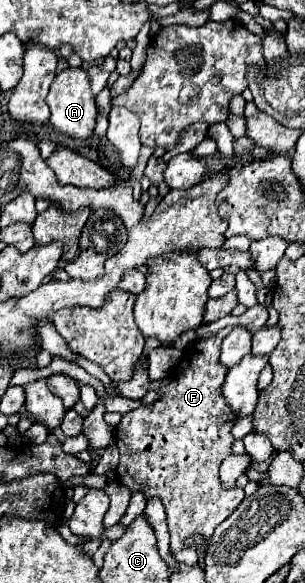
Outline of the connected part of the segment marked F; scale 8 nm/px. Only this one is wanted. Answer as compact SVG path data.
M227 326L219 330L217 334L211 334L199 340L199 348L193 346L191 350L185 352L183 360L179 362L177 370L171 374L171 378L163 378L153 384L147 376L147 360L139 358L133 368L133 378L129 382L119 382L119 384L151 384L151 388L163 392L161 400L157 400L155 404L141 406L137 410L127 412L117 426L115 438L117 438L117 448L121 452L121 460L117 466L119 482L127 486L131 492L143 492L147 498L157 496L163 500L165 512L167 512L169 534L171 534L171 550L183 550L185 548L183 542L191 534L203 534L209 540L213 530L227 516L231 516L231 512L243 500L241 488L223 490L221 480L219 480L219 462L223 462L223 458L229 456L231 452L231 444L235 440L231 434L231 426L235 424L235 418L237 418L233 416L233 410L221 396L227 368L219 364L219 354L221 354L221 342L229 332L231 328Z

